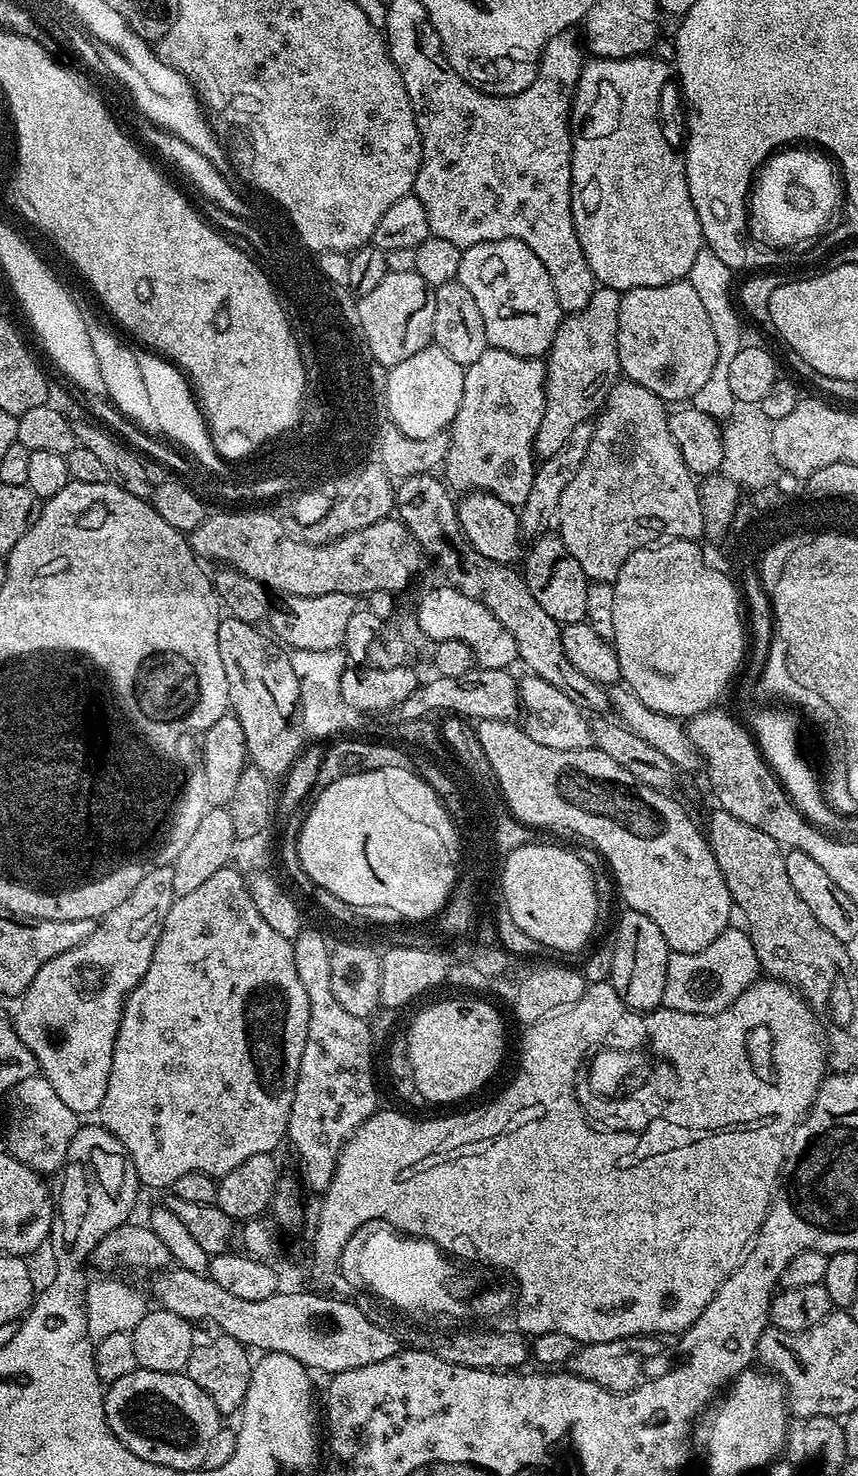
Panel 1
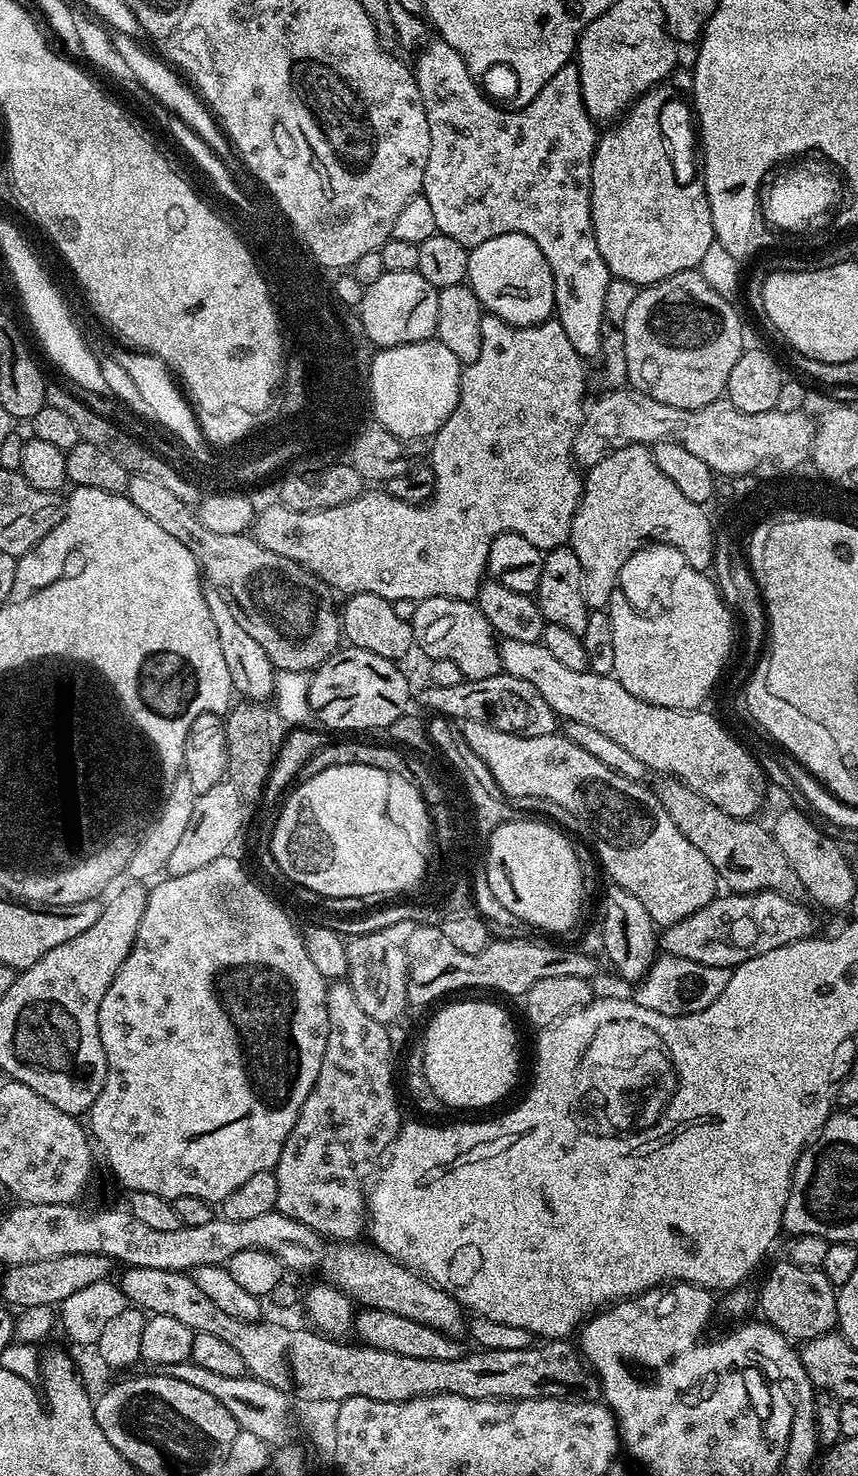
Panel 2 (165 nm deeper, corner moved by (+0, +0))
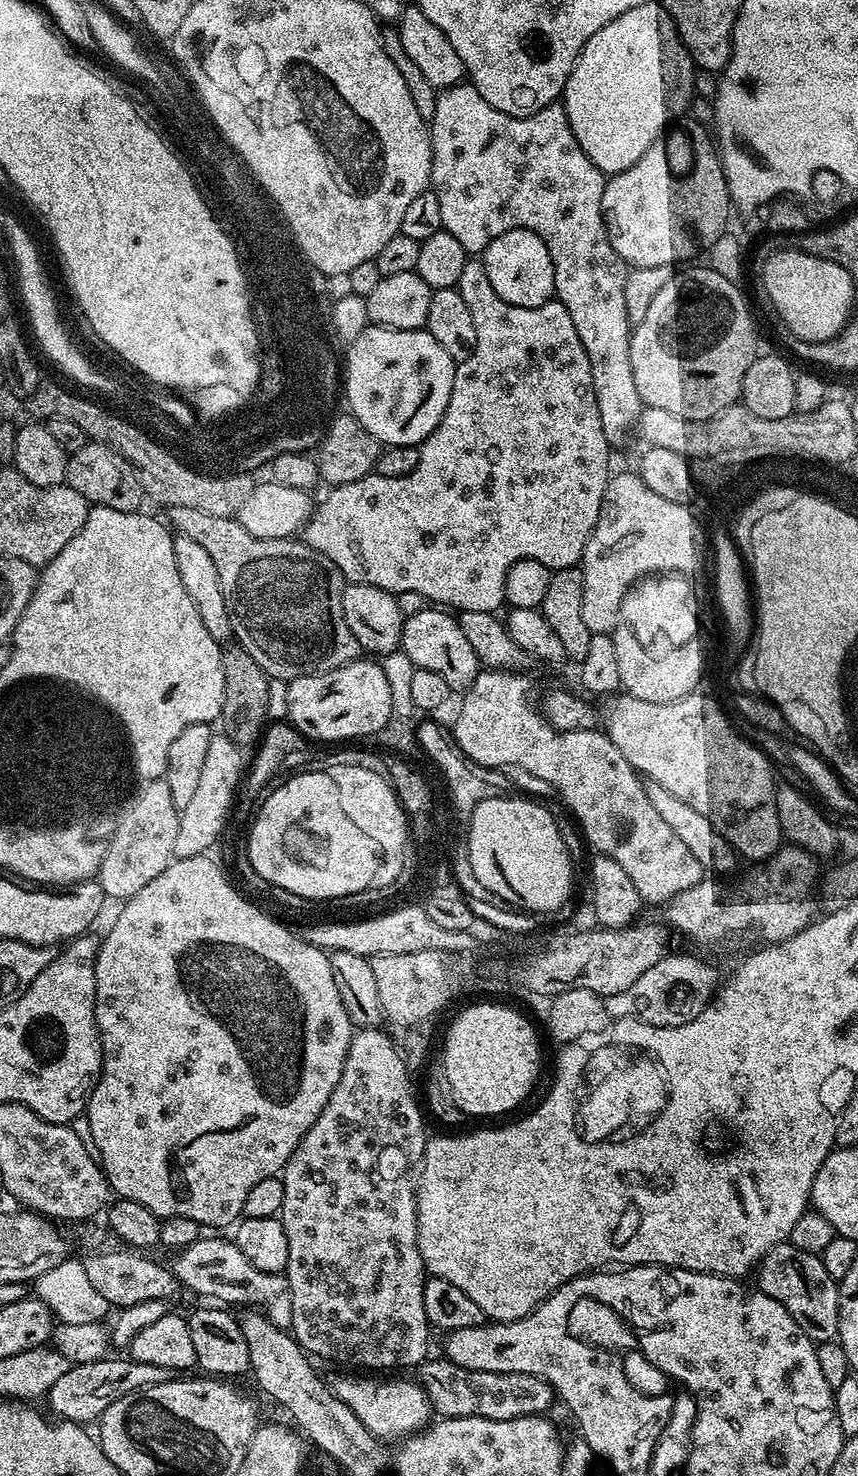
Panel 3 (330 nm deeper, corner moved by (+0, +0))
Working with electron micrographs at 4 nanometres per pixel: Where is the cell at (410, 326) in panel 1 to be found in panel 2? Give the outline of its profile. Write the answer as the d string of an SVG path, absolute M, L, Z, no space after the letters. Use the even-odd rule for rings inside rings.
M384 271L378 282L365 287L358 312L358 324L367 343L372 346L376 344L377 349L431 340L435 337L438 322L438 289L430 286L430 282L426 282L418 271L406 274Z

